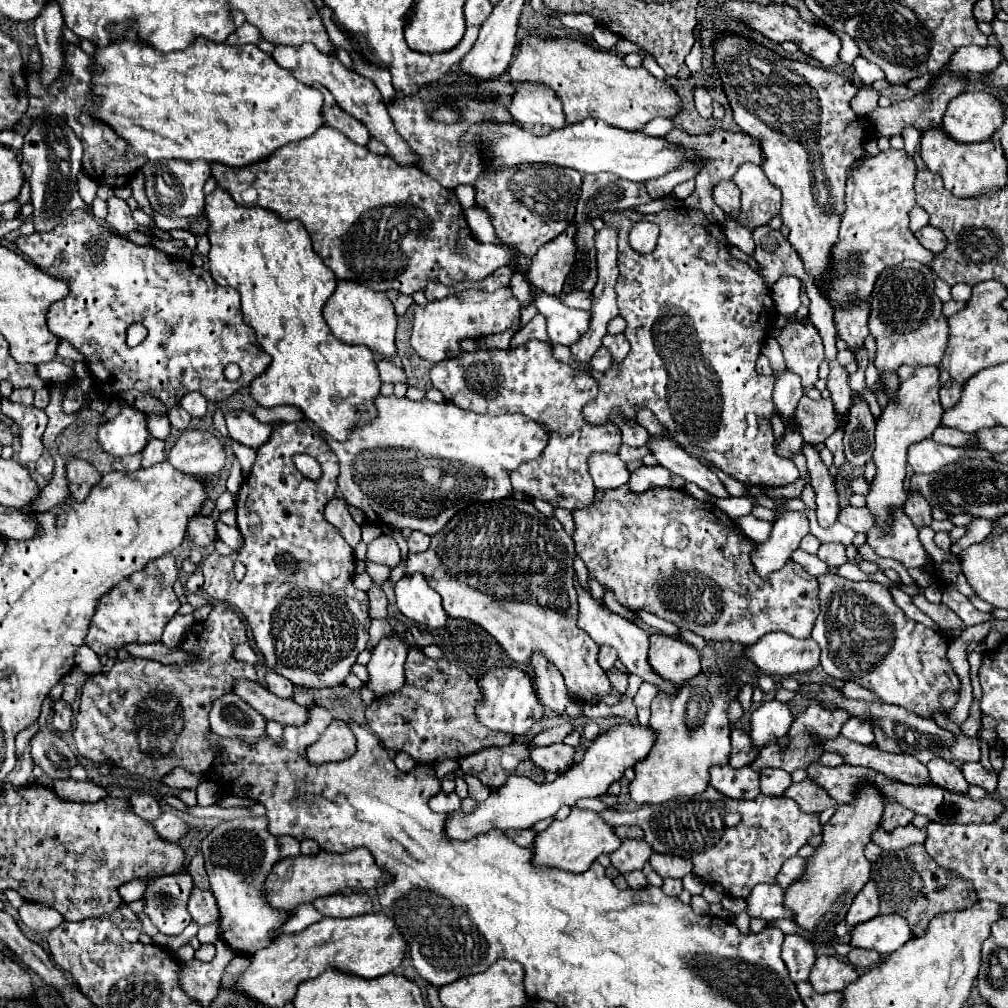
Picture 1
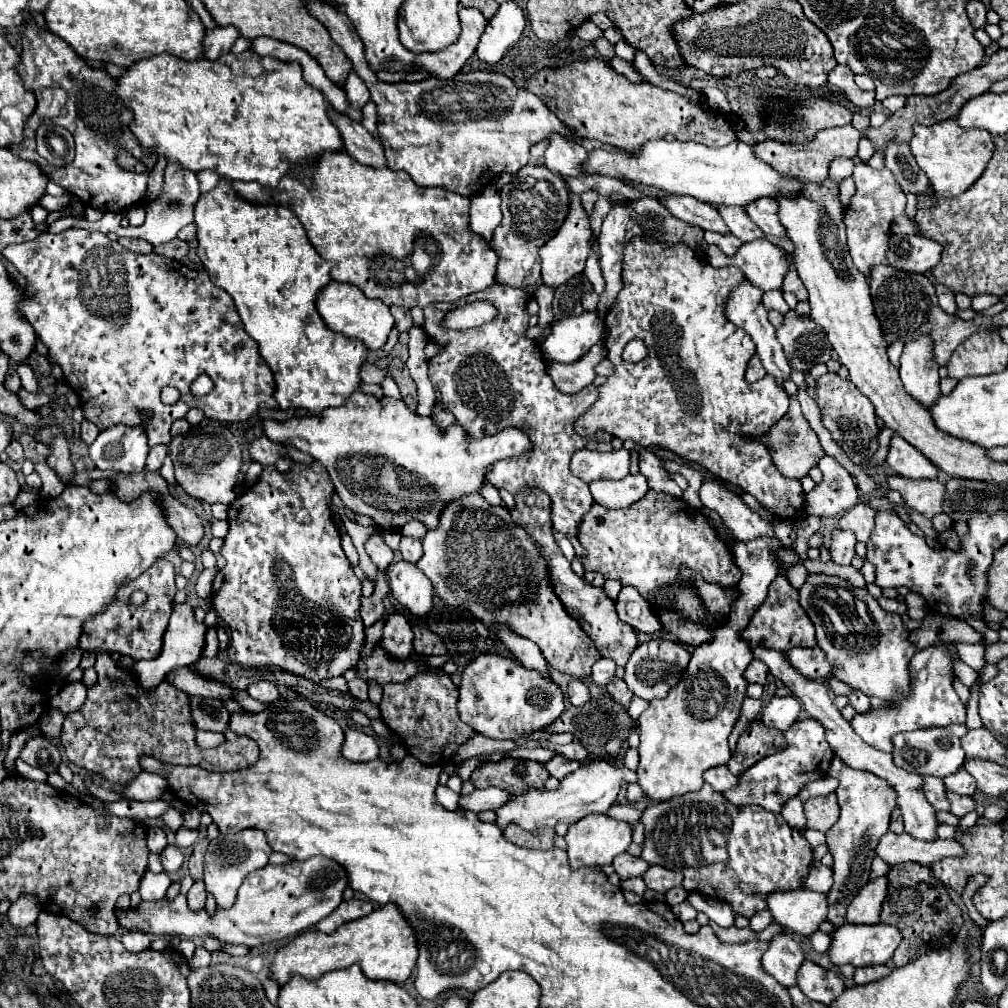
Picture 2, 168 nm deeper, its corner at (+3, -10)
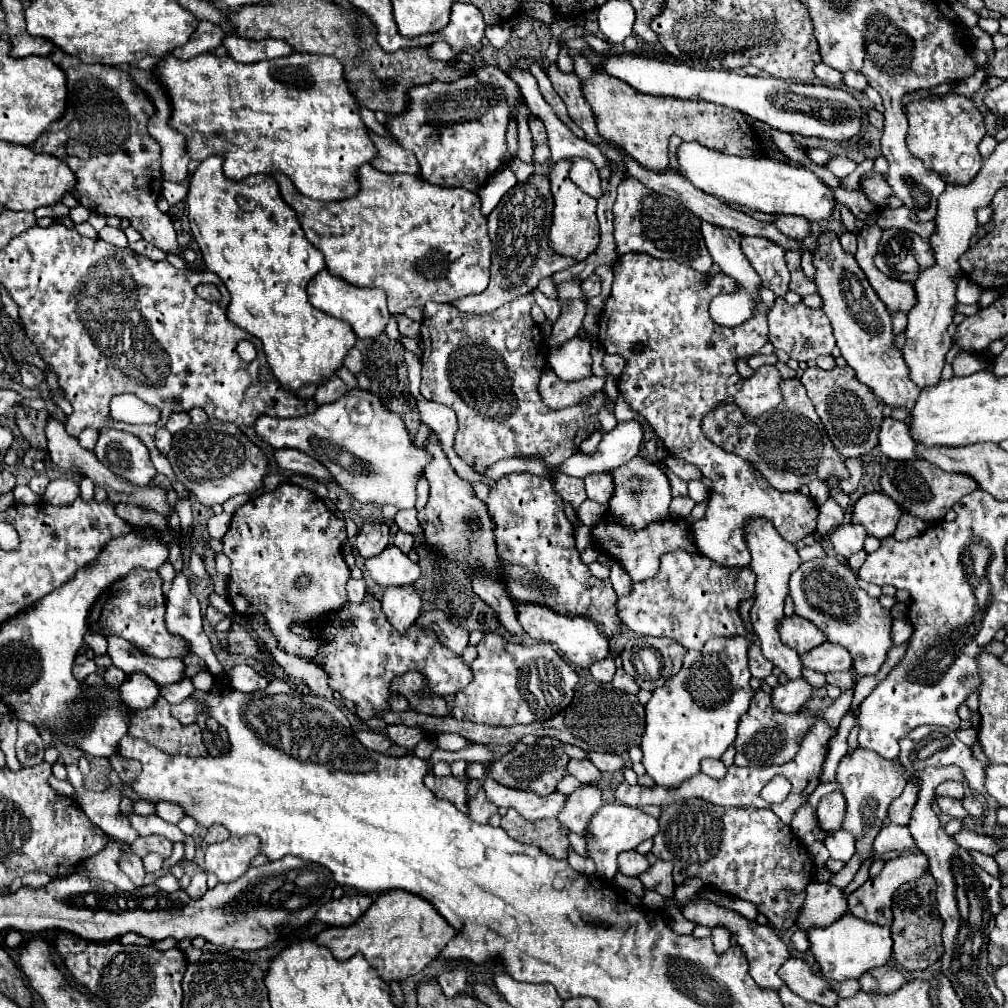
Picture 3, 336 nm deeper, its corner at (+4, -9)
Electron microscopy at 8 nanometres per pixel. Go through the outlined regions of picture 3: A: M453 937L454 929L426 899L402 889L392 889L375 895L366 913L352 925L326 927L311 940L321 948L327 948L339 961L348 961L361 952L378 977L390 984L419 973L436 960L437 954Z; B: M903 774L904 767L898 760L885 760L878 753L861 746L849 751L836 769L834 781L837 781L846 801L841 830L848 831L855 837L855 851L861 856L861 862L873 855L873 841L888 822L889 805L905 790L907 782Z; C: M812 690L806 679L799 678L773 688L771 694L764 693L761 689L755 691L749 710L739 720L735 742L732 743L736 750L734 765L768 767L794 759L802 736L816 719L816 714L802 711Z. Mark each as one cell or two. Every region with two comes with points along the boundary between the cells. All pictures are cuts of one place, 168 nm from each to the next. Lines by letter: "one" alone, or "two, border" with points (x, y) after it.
A: one
B: one
C: two, border (771, 694), (772, 707), (777, 711), (788, 713), (801, 711)

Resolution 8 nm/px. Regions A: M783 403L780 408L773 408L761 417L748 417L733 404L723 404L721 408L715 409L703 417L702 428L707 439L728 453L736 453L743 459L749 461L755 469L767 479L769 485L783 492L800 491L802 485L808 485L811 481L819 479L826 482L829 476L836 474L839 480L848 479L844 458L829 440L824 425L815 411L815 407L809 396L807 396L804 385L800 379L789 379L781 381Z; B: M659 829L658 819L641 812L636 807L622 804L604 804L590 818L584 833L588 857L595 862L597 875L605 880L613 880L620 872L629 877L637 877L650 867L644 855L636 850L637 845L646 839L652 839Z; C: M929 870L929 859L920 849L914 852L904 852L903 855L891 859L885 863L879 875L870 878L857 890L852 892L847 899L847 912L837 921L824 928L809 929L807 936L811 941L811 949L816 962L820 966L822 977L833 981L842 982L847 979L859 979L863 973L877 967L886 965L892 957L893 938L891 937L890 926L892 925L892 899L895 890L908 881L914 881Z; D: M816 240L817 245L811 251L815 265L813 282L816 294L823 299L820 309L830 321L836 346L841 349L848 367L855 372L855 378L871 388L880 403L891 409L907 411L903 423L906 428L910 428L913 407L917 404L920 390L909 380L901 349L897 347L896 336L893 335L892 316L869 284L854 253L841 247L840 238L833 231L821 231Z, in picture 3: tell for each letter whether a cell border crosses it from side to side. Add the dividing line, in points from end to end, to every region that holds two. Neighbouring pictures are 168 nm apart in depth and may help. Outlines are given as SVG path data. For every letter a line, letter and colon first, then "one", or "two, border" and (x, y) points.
A: one
B: two, border (635, 850), (623, 850), (617, 856), (618, 871)
C: two, border (847, 912), (868, 922), (889, 926)
D: one

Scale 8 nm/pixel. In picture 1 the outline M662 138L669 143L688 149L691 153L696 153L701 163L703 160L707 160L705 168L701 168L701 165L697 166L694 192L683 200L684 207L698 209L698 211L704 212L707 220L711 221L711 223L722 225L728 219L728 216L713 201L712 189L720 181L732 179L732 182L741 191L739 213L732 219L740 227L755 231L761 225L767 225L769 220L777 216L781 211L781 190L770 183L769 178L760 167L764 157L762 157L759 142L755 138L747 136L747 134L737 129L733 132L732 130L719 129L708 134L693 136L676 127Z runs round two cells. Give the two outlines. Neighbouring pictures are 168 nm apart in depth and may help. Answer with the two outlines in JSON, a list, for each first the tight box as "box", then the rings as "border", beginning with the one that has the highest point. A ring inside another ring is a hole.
[{"box":[662,127,764,225],"border":[[[674,127],[671,132],[665,134],[662,138],[669,143],[680,145],[681,148],[688,149],[691,153],[696,153],[701,163],[703,160],[707,160],[707,162],[705,162],[705,168],[701,168],[701,165],[697,166],[698,171],[695,178],[696,185],[694,186],[694,192],[683,200],[683,205],[686,208],[694,208],[704,212],[707,220],[711,221],[711,223],[722,225],[726,219],[728,219],[728,216],[726,216],[725,212],[721,210],[721,207],[717,206],[713,201],[713,186],[722,180],[732,179],[737,169],[740,168],[743,163],[762,164],[764,157],[762,157],[759,142],[757,142],[755,138],[747,136],[747,134],[737,129],[733,132],[732,130],[719,129],[709,132],[708,134],[693,136]]]},{"box":[732,163,781,231],"border":[[[743,163],[732,182],[741,191],[739,213],[732,219],[740,227],[755,231],[781,211],[781,190],[770,183],[760,165]]]}]

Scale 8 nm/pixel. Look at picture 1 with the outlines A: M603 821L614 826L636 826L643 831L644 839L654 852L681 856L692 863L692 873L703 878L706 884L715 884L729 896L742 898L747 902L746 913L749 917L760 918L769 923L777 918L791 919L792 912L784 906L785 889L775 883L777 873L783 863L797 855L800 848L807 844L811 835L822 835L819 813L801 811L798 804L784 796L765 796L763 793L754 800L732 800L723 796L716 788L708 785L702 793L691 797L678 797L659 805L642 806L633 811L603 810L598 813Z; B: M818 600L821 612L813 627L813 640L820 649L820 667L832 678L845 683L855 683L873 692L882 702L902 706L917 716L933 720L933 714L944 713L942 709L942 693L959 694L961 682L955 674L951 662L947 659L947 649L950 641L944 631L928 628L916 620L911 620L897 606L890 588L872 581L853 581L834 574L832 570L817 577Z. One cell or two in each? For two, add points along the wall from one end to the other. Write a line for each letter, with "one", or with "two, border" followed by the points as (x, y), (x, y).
A: two, border (774, 883), (757, 883), (743, 898)
B: one

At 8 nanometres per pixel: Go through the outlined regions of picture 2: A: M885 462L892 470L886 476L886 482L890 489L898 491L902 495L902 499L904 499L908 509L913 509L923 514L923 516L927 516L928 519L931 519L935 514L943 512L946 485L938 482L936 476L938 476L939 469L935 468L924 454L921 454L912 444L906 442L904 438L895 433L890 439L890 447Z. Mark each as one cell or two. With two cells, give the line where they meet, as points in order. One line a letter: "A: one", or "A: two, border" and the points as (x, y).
A: two, border (892, 472), (913, 479), (935, 479)

